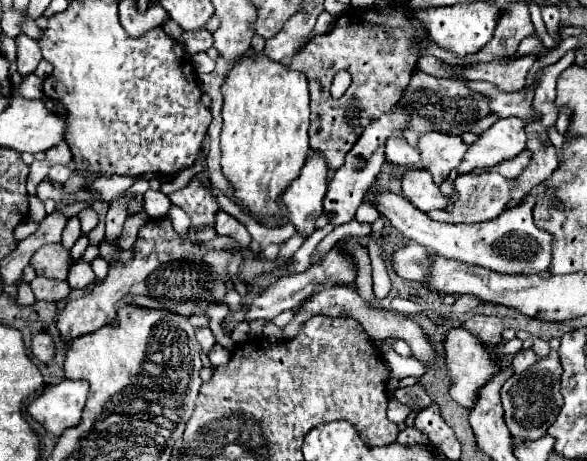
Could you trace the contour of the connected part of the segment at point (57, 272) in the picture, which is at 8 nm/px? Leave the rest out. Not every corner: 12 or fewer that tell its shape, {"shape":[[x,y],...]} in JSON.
{"shape":[[61,244],[41,246],[31,256],[37,276],[65,280],[71,266]]}

